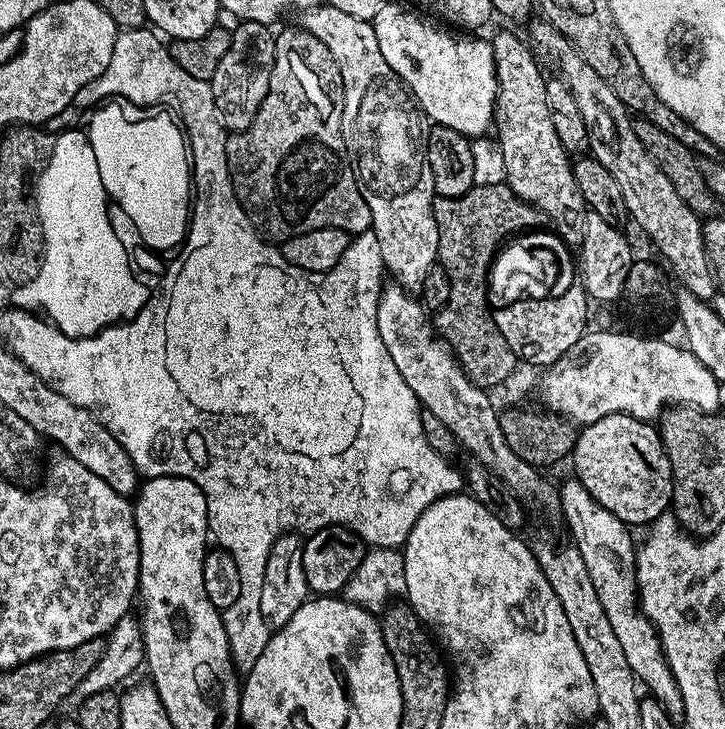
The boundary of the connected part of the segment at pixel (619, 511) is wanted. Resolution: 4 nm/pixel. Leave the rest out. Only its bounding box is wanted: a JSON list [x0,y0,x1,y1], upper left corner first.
[570,412,672,526]

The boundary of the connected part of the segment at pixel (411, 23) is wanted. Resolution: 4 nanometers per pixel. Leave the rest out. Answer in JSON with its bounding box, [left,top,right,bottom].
[374,2,496,138]

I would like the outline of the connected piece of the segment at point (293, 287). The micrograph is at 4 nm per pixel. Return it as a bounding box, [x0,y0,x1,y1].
[14,26,465,674]

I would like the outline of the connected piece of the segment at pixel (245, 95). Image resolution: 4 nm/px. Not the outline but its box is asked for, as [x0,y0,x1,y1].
[210,20,276,133]

